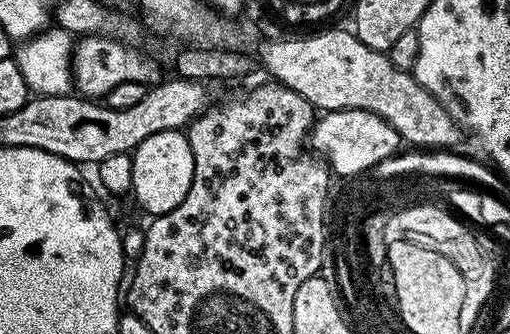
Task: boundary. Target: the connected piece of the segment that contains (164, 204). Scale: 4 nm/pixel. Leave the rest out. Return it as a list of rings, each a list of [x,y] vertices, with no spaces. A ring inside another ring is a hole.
[[[161,130],[161,134],[149,134],[145,142],[135,147],[130,153],[133,162],[133,186],[131,192],[135,200],[151,212],[152,217],[163,216],[173,210],[189,194],[193,182],[193,150],[186,135],[179,130]]]

